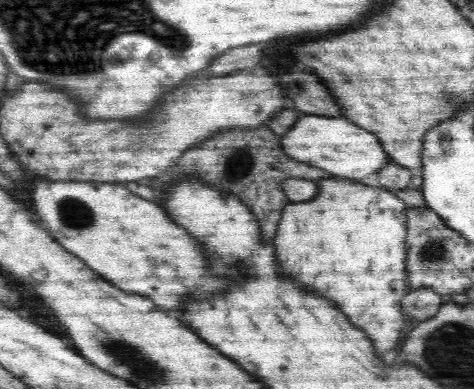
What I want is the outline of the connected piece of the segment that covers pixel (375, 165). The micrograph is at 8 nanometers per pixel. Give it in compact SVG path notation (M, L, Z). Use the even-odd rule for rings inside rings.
M306 115L284 135L282 145L293 160L347 179L375 178L375 174L390 160L376 134L354 125L348 119Z

